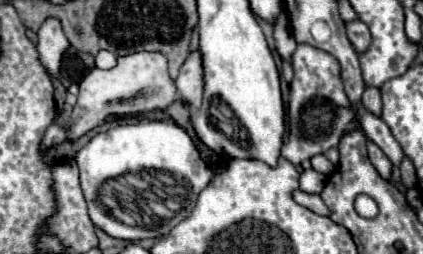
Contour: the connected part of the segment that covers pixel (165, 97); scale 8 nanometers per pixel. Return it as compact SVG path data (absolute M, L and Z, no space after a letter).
M134 52L134 54L118 56L118 62L114 68L110 70L92 68L80 82L78 102L68 120L70 138L74 140L90 132L92 128L100 126L110 114L124 116L124 114L152 112L152 110L166 112L166 108L174 102L176 94L178 90L174 90L174 80L168 74L168 62L164 54Z

